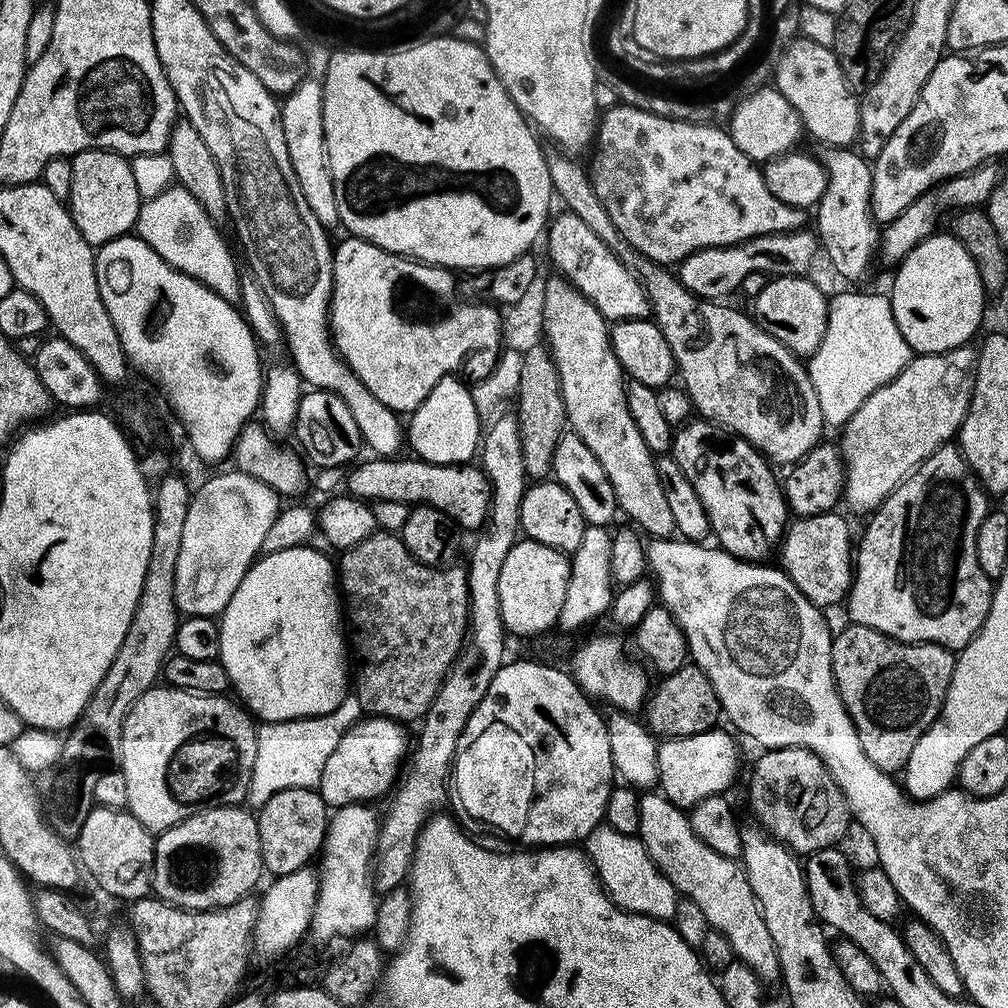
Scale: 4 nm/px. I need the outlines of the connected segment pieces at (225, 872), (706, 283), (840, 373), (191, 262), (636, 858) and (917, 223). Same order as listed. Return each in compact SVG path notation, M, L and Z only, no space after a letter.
M224 804L221 808L202 808L178 822L173 828L155 837L156 871L154 892L166 904L205 912L211 908L225 908L253 891L252 887L265 875L262 862L262 838L258 838L258 822L247 807Z
M797 229L794 232L775 232L774 235L756 236L740 244L731 244L725 248L703 248L690 254L678 265L680 285L687 292L701 296L704 300L719 301L739 289L746 274L766 273L769 276L803 275L818 254L817 237L808 230Z
M837 291L828 301L828 321L826 334L822 338L822 346L807 361L808 377L814 386L814 394L818 394L818 406L822 406L822 418L825 425L843 426L882 386L889 384L905 366L914 358L912 347L902 338L902 330L892 317L892 301L887 295L875 296L872 292Z
M169 186L156 196L145 199L136 219L135 235L146 241L171 268L205 284L229 302L239 301L240 272L228 250L217 221L211 220L204 207L184 188Z
M601 826L588 835L586 854L600 875L600 883L617 906L655 920L673 919L678 893L674 885L660 873L660 867L653 862L648 851L644 849L643 840L636 836L627 836L607 826Z
M996 162L982 164L969 172L967 176L955 176L949 180L943 180L935 188L923 192L914 203L906 206L906 210L902 210L902 214L898 214L898 218L894 218L883 227L885 230L884 232L881 231L878 246L879 261L881 258L884 265L890 266L890 268L897 267L914 246L920 244L939 229L936 227L939 226L944 212L949 211L948 213L951 213L953 210L978 208L987 205L994 186L998 186L1000 181L1002 168L1001 165L998 165L999 163Z

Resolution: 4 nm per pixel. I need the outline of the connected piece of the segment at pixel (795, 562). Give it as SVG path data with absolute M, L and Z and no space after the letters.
M833 510L828 511L826 513L818 514L817 516L812 517L799 517L793 519L791 523L789 523L782 541L782 552L784 548L784 564L782 563L783 571L786 573L789 580L792 580L796 583L796 589L799 590L803 596L809 600L811 604L815 604L817 608L821 610L828 610L828 607L831 604L836 604L845 599L848 593L852 591L852 582L854 579L854 536L852 540L852 528L848 525L848 520L844 516L839 516L839 511Z

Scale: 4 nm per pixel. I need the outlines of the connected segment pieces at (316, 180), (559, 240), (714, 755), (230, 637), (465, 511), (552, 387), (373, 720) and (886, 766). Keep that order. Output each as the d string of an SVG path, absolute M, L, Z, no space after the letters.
M306 78L294 91L287 93L281 103L280 114L288 154L290 154L296 178L300 182L301 192L310 210L318 218L318 222L325 228L332 228L332 225L336 226L339 220L333 180L325 150L323 83L319 79Z
M569 210L562 212L546 228L548 256L552 259L553 266L560 271L557 273L573 284L600 311L605 320L615 322L645 319L649 315L650 305L648 293L640 283L639 276L631 272L582 219Z
M717 726L707 732L699 732L693 736L674 736L664 738L658 744L658 781L659 791L665 798L685 810L691 810L703 800L719 797L719 792L724 792L736 780L740 772L740 748L736 740L728 732L723 732L723 727Z
M301 546L282 550L281 552L269 552L261 555L259 559L248 569L245 577L242 578L241 585L230 598L230 602L225 606L225 610L219 617L220 625L220 655L218 657L224 669L228 671L228 679L231 687L236 688L235 695L242 701L243 707L247 709L253 717L264 722L273 720L303 720L305 716L321 716L330 714L338 702L342 702L346 695L344 689L344 652L346 656L346 632L342 627L342 600L338 595L338 572L332 564L320 552L315 552L312 546Z
M371 458L346 476L347 495L357 500L371 502L386 500L402 502L409 506L429 504L442 510L452 519L453 525L483 529L488 518L488 504L492 500L492 485L483 468L475 463L431 464L419 458Z
M538 344L521 355L519 386L515 402L514 415L519 422L519 440L522 442L525 475L532 480L545 479L551 473L553 452L567 427L560 379L551 352L545 345Z
M369 715L357 720L354 727L342 734L342 742L334 746L334 754L326 758L326 770L322 770L318 785L321 798L330 806L339 806L376 802L372 800L378 799L383 792L391 793L402 772L400 759L410 748L404 728L403 723L390 720L387 716Z
M849 623L847 627L840 633L837 631L832 638L832 677L836 679L836 689L840 695L840 701L844 703L844 709L847 710L852 725L856 727L858 742L862 742L862 750L866 750L866 758L870 758L870 762L874 762L874 766L878 766L881 772L899 773L908 764L910 754L914 754L914 746L918 746L918 738L922 738L925 730L938 718L940 707L944 705L944 699L948 693L950 678L954 674L956 656L940 644L906 644L903 640L894 640L891 636L861 624Z

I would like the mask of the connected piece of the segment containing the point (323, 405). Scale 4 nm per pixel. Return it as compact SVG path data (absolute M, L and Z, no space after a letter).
M324 389L308 390L301 395L296 410L295 432L295 443L302 449L303 455L318 468L346 466L359 448L362 448L360 431L345 400Z

